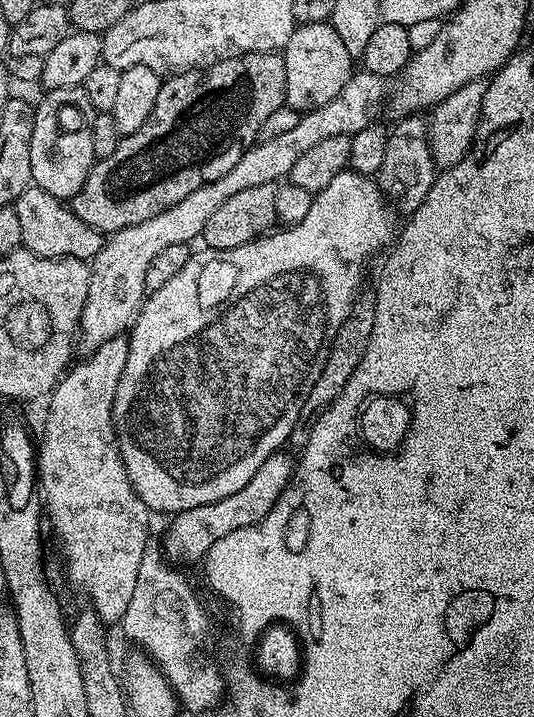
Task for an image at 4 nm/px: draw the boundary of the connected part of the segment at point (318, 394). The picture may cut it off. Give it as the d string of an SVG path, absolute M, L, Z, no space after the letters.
M361 291L356 299L352 301L352 311L348 313L348 316L342 322L342 326L335 329L330 340L326 366L322 370L318 382L314 382L314 386L300 411L296 429L292 431L290 444L291 447L296 447L296 450L304 449L314 426L318 422L318 418L332 405L334 398L338 398L338 394L342 394L346 382L350 382L350 374L354 374L354 370L358 368L358 362L362 358L362 354L366 350L366 342L370 338L370 330L374 326L375 309L375 295L371 291Z

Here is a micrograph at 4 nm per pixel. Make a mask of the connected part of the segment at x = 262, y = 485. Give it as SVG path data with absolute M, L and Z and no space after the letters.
M281 450L270 454L270 458L266 458L266 462L262 462L262 466L258 466L258 474L254 474L254 478L250 478L250 482L246 482L246 486L242 490L238 490L238 494L230 494L230 498L222 498L218 502L210 502L206 506L194 506L194 510L175 513L169 519L172 521L169 522L168 529L164 532L164 540L162 539L162 551L165 557L176 566L192 564L195 560L196 563L203 561L214 546L214 542L226 538L226 534L234 534L234 530L242 530L242 526L260 524L262 518L266 518L266 514L270 514L274 502L278 502L278 498L288 487L288 481L292 479L294 460L293 457L288 457L286 453L287 451Z

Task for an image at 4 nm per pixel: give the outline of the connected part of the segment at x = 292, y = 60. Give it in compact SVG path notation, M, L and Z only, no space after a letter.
M331 23L300 24L290 34L290 42L282 49L284 69L286 70L287 107L303 114L326 106L330 98L338 98L342 86L352 77L354 58L342 46L342 40Z

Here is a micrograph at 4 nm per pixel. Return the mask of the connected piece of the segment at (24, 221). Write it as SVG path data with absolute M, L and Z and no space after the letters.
M29 186L14 205L22 229L21 245L34 254L46 258L78 258L85 262L95 260L96 255L104 249L105 237L94 230L82 218L75 216L71 207L57 196L46 194L46 190Z

